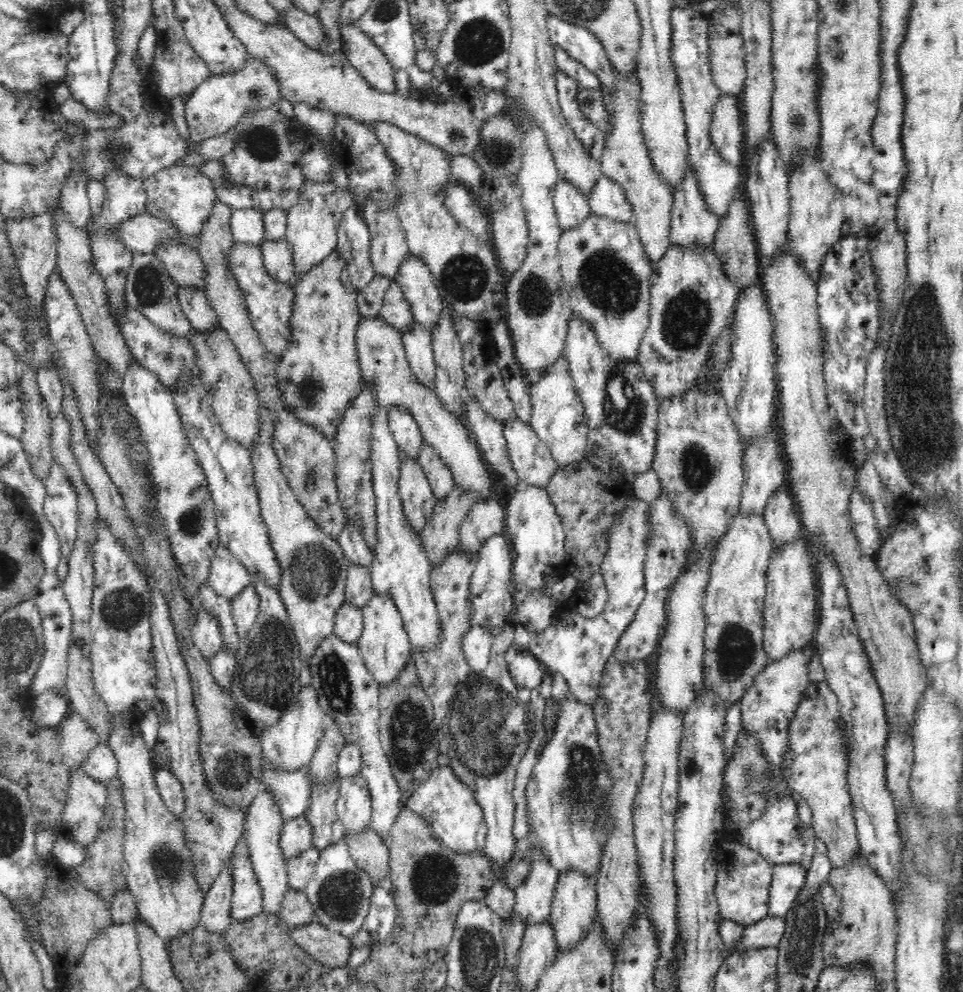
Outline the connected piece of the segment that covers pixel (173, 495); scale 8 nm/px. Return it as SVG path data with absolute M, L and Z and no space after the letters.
M133 360L132 366L128 366L124 374L121 392L128 406L128 413L139 424L141 441L149 452L151 478L157 486L157 510L163 520L174 559L180 565L180 571L200 588L209 578L211 559L220 545L216 505L212 500L207 478L182 428L171 390L160 382L158 375Z

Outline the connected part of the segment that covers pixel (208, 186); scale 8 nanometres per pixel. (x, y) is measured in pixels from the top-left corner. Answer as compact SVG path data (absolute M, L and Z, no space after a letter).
M174 165L143 180L147 196L147 213L168 221L184 236L198 238L208 223L214 209L215 188L213 182L194 165Z

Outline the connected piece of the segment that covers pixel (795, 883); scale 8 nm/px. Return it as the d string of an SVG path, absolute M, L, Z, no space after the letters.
M808 862L773 865L773 877L769 886L769 907L767 915L772 918L785 918L792 908L808 870Z

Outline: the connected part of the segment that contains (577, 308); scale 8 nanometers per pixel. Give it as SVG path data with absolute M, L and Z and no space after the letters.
M590 214L582 224L562 231L558 258L571 309L586 321L606 355L615 362L636 362L649 325L650 283L654 266L635 223Z

